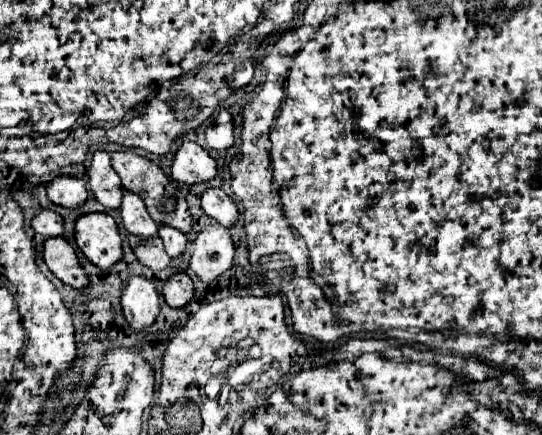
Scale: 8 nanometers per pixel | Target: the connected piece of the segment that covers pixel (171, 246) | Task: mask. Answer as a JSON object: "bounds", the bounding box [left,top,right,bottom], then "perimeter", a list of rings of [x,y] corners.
{"bounds":[159,224,187,258],"perimeter":[[[159,224],[159,236],[161,236],[165,250],[171,258],[177,258],[179,254],[185,252],[187,236],[183,232],[179,232],[177,228],[171,228],[169,224]]]}

